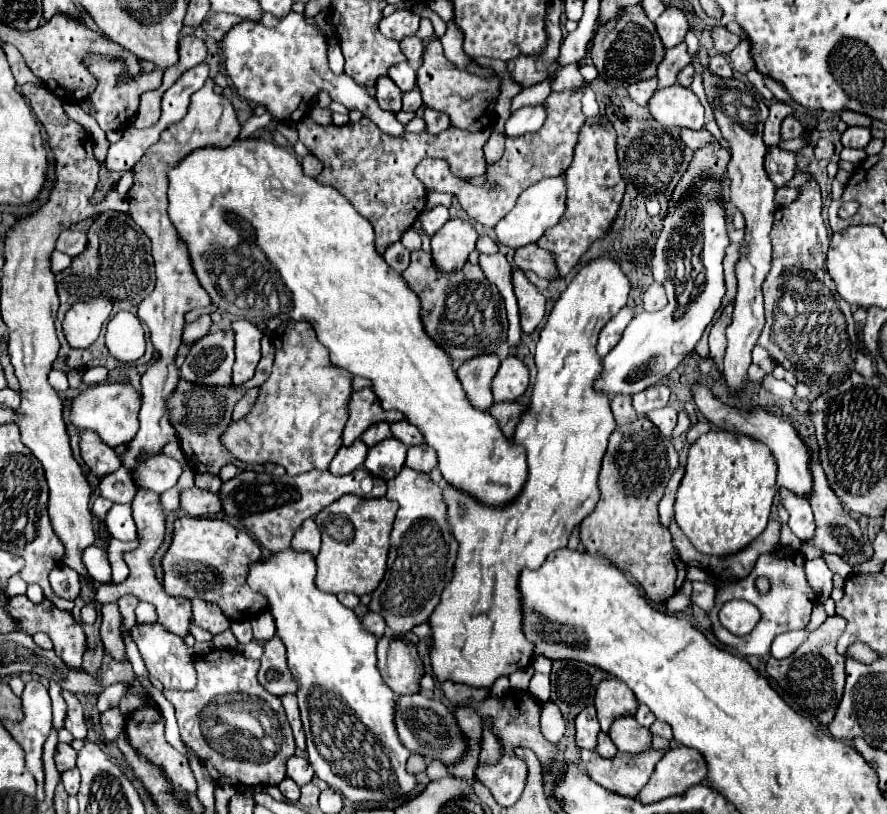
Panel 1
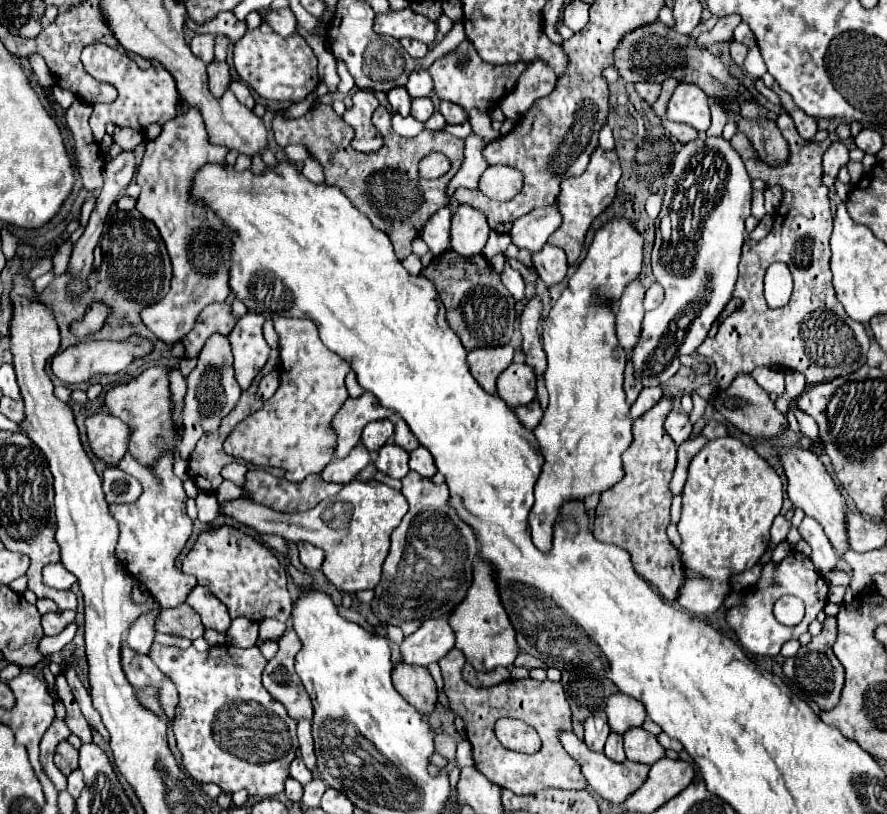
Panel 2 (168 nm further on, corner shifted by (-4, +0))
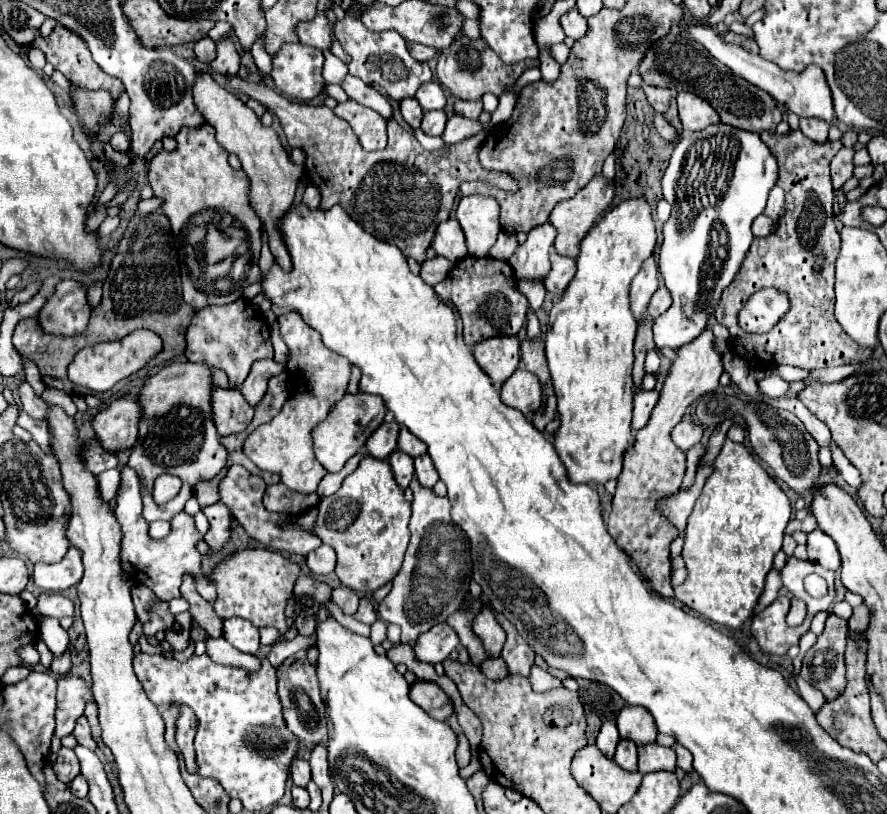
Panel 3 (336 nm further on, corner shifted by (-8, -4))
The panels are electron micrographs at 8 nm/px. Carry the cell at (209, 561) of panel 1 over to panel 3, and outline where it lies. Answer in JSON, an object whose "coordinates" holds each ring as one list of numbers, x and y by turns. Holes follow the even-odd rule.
{"coordinates":[[244,548,240,552,230,554,226,560,214,566,208,574,208,580,216,586,218,598,214,600,214,612,220,618,240,616,250,620,256,628,274,626,282,634,288,632,286,626,286,600,294,592,294,582,300,574,300,566,284,558,280,552,272,552,268,548]]}

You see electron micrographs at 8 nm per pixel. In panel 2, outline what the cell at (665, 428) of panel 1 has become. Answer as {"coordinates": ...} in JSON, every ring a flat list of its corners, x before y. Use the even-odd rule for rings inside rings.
{"coordinates":[[672,410,666,418,666,432,676,444,686,442,692,434,692,422,688,420,688,414,680,410]]}

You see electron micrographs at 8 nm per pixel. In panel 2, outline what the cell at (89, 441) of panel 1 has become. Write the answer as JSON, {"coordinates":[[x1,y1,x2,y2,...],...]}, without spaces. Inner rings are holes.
{"coordinates":[[104,410,86,418,86,432,92,452,104,464,118,464,128,452,130,428]]}

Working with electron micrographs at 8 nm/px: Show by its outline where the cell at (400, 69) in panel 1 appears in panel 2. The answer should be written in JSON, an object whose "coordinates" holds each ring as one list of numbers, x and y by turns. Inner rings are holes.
{"coordinates":[[416,70,410,74,408,78,408,84,406,84,406,90,412,98,428,98,432,94,432,78,428,74,428,70]]}

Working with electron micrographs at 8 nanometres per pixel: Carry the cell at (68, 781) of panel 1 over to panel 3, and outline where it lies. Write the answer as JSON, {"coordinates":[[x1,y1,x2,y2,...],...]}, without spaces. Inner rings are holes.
{"coordinates":[[78,774,78,776,70,782,70,790,72,790,74,796,86,798,86,794,88,794,88,784,86,784,86,780,84,780,82,774]]}

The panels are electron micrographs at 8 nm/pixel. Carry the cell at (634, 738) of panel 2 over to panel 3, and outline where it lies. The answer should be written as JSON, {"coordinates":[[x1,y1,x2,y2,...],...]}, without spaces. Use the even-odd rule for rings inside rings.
{"coordinates":[[656,742,638,746,638,772,640,774,650,774,658,770,674,772,674,768,676,768,676,754,672,748,660,746]]}

